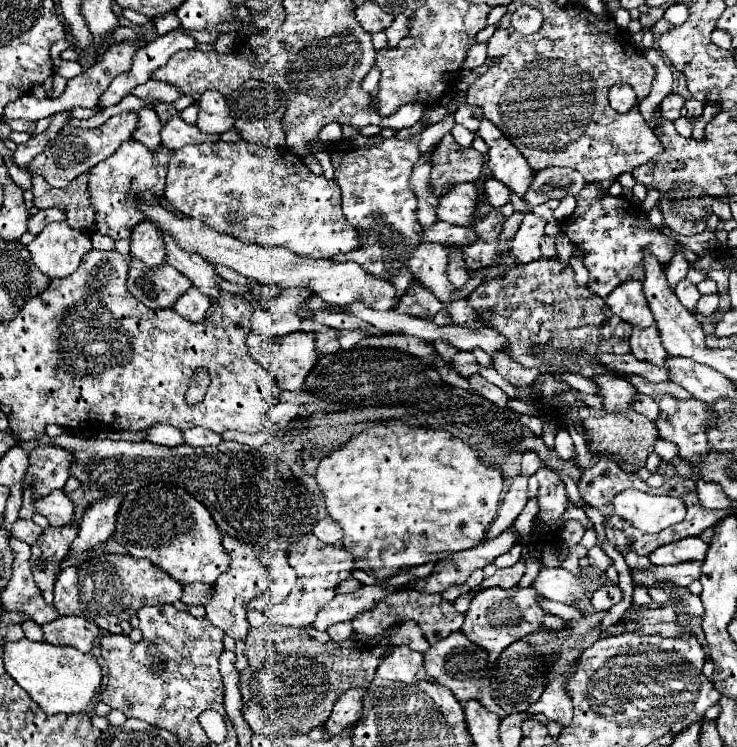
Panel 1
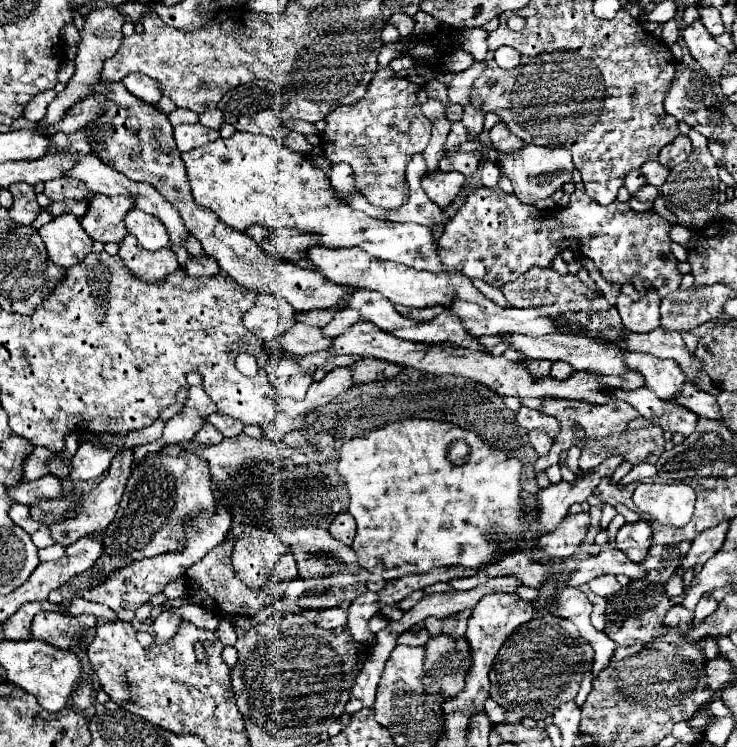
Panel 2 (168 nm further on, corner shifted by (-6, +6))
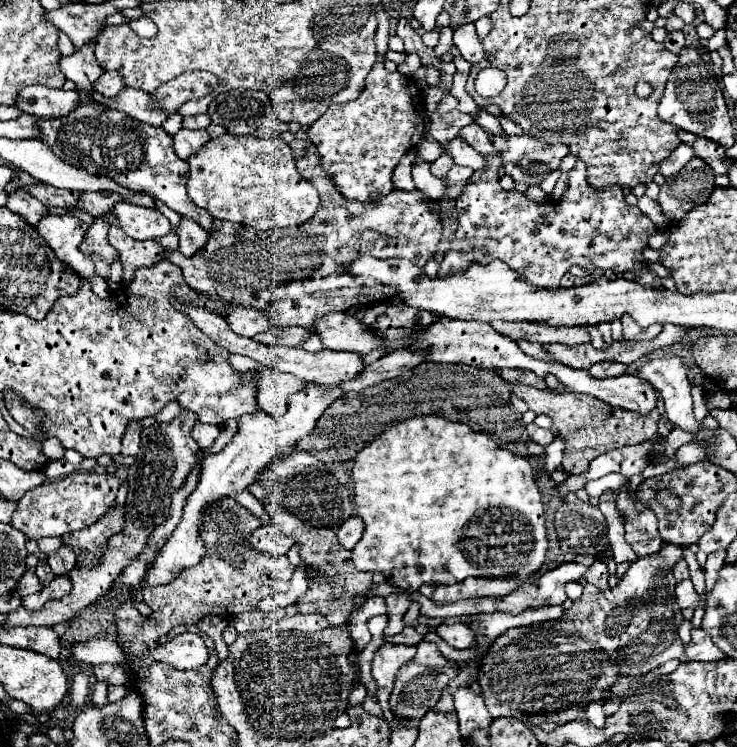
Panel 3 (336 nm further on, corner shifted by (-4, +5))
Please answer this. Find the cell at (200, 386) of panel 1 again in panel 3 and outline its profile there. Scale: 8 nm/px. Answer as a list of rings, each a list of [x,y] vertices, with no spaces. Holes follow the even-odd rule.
[[[260,369],[240,373],[242,383],[232,387],[224,395],[204,395],[204,393],[182,393],[178,397],[180,407],[198,413],[198,421],[222,425],[228,419],[238,419],[246,413],[254,413],[256,405],[256,383],[260,379]]]

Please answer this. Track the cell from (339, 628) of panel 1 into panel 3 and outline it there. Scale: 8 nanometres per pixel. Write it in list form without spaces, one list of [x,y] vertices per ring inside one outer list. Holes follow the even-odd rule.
[[[297,613],[292,617],[283,617],[276,625],[272,624],[270,627],[267,627],[268,630],[274,631],[296,630],[306,633],[306,635],[326,628],[328,628],[328,621],[326,621],[326,618],[323,615],[315,613]]]

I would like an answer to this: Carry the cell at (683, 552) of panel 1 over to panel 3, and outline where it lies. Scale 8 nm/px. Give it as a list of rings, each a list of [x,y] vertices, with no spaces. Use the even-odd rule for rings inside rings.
[[[666,545],[660,553],[634,561],[614,589],[602,591],[594,585],[584,585],[582,597],[574,601],[560,619],[516,627],[502,633],[482,655],[478,669],[478,685],[482,687],[482,697],[490,715],[494,719],[514,717],[530,723],[532,727],[538,727],[544,721],[564,725],[578,717],[568,715],[568,709],[584,709],[592,701],[610,699],[608,693],[618,677],[640,677],[670,659],[678,659],[682,655],[678,625],[684,617],[674,601],[674,587],[678,581],[670,575],[678,559],[682,559],[682,549],[678,545]]]

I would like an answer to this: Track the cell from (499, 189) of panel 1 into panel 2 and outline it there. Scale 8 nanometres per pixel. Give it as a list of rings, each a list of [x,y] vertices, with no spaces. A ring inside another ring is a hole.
[[[484,160],[484,166],[482,166],[482,184],[490,190],[498,190],[498,182],[500,182],[500,170],[494,162],[490,160]]]

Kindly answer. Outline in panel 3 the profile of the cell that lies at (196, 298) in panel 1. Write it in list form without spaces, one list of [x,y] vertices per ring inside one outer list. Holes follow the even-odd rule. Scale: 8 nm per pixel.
[[[182,217],[182,221],[176,227],[176,235],[180,239],[180,251],[190,257],[194,255],[198,249],[202,249],[208,241],[208,231],[202,229],[196,221],[192,221],[190,217]]]

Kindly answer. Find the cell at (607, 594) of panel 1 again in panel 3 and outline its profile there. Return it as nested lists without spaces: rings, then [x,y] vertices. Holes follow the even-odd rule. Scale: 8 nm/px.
[[[594,561],[588,571],[584,573],[584,579],[592,585],[596,585],[598,589],[608,589],[608,569],[606,569],[606,563],[604,561]]]

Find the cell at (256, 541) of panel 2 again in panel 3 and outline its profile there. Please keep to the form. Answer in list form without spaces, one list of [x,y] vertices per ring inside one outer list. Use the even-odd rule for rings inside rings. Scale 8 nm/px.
[[[262,525],[250,537],[254,549],[268,555],[284,555],[294,545],[294,537],[284,535],[276,525]]]

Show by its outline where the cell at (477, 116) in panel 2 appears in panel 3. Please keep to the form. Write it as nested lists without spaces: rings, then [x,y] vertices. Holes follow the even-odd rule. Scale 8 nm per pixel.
[[[472,123],[460,129],[458,135],[472,145],[486,163],[484,169],[470,177],[462,195],[456,199],[458,231],[450,253],[440,265],[470,265],[482,259],[500,259],[534,285],[560,285],[562,275],[568,273],[570,267],[580,265],[614,269],[614,273],[634,271],[638,283],[660,287],[658,275],[640,263],[642,249],[648,245],[648,237],[656,233],[656,225],[638,207],[626,205],[618,185],[592,189],[586,181],[584,185],[580,183],[580,189],[570,187],[566,197],[558,201],[536,203],[524,193],[504,191],[500,187],[500,152],[494,149],[490,135],[480,125]]]

